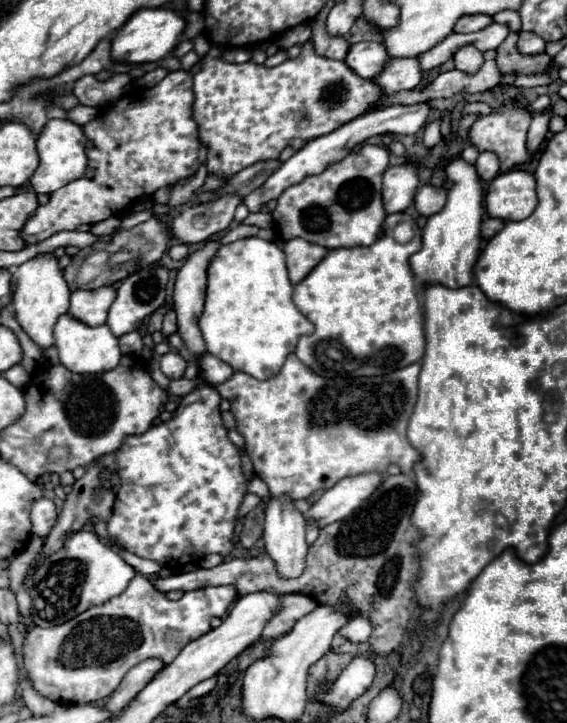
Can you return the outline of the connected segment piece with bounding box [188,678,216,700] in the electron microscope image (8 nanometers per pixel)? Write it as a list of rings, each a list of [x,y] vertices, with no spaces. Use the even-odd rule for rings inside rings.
[[[208,678],[208,680],[200,682],[200,684],[196,684],[196,686],[188,692],[188,694],[190,694],[190,700],[192,700],[192,698],[200,698],[200,696],[208,694],[214,686],[216,686],[216,678]]]

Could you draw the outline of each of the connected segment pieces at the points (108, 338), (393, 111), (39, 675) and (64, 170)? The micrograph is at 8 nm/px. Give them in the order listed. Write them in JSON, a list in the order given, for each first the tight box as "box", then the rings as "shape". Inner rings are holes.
[{"box":[54,312,122,374],"shape":[[[68,312],[62,314],[58,318],[58,322],[54,324],[54,344],[58,348],[60,362],[68,370],[78,372],[78,374],[100,374],[100,372],[112,370],[118,366],[118,362],[122,358],[122,352],[118,348],[118,338],[110,332],[110,328],[106,324],[92,328],[88,324],[82,324]]]},{"box":[244,104,428,212],"shape":[[[414,104],[414,106],[388,106],[388,108],[380,108],[380,110],[372,110],[368,114],[362,114],[358,116],[356,120],[350,120],[348,124],[344,124],[342,128],[326,134],[326,136],[320,136],[320,138],[314,138],[310,140],[304,148],[300,148],[292,158],[288,158],[280,170],[276,170],[260,188],[256,188],[254,192],[250,192],[246,198],[244,198],[244,204],[250,212],[260,212],[260,208],[278,198],[286,188],[294,186],[294,184],[300,184],[306,176],[312,176],[312,174],[320,174],[324,172],[330,164],[342,160],[352,148],[356,148],[358,144],[366,142],[370,136],[376,136],[376,134],[416,134],[424,122],[426,122],[426,116],[428,116],[428,104]]]},{"box":[22,574,236,704],"shape":[[[136,574],[122,594],[78,614],[74,620],[54,628],[32,626],[22,646],[28,680],[34,690],[54,702],[90,704],[104,700],[118,688],[124,674],[142,660],[160,658],[170,664],[190,640],[210,630],[214,616],[226,614],[236,596],[234,586],[208,586],[184,592],[180,600],[168,600],[154,590],[148,578]]]},{"box":[30,118,88,194],"shape":[[[68,118],[48,120],[44,130],[36,140],[36,150],[40,156],[40,166],[30,178],[30,184],[36,194],[52,194],[58,188],[66,186],[70,180],[78,180],[86,174],[88,156],[86,156],[86,136],[80,124],[74,124]]]}]

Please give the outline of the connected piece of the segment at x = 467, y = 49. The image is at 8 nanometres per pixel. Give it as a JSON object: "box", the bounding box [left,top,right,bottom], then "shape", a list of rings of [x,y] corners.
{"box":[454,46,484,74],"shape":[[[462,46],[454,56],[454,66],[456,70],[462,70],[462,72],[468,72],[468,74],[476,74],[484,62],[482,58],[482,52],[478,52],[474,46]]]}

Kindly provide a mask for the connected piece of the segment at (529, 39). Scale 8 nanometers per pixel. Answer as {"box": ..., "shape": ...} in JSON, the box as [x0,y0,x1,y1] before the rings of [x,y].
{"box":[516,32,544,54],"shape":[[[520,32],[516,48],[520,54],[540,54],[544,52],[544,40],[534,36],[534,32]]]}

